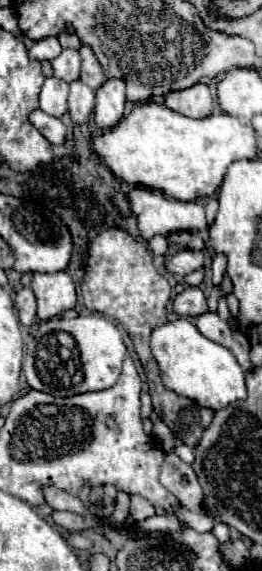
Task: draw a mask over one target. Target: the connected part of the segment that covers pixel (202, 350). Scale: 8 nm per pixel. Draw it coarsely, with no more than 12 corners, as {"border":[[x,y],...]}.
{"border":[[190,320],[156,326],[164,386],[216,412],[246,398],[232,352]]}

